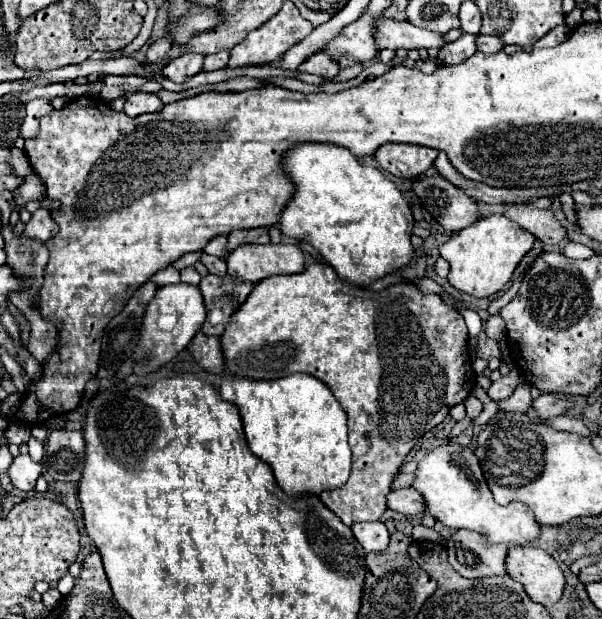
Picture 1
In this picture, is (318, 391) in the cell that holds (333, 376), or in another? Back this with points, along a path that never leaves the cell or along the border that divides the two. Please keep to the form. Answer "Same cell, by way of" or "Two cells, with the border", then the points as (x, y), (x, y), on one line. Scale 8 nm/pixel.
Two cells, with the border (265, 379), (283, 378), (290, 374), (305, 372), (322, 380), (332, 390), (333, 395), (336, 396), (341, 407), (344, 408), (348, 415), (349, 437)

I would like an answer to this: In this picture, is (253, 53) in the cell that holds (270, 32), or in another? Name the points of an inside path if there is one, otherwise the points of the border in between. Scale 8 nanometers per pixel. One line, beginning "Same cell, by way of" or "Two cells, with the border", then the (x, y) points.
Same cell, by way of (256, 50)

